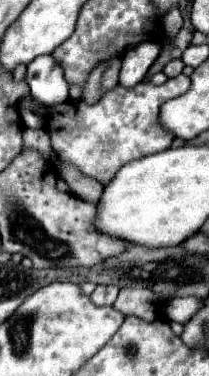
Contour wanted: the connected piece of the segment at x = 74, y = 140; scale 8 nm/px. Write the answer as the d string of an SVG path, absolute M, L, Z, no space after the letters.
M180 74L162 86L154 86L148 80L136 84L134 88L116 86L96 104L68 100L54 108L36 112L46 120L46 130L52 138L54 152L78 166L86 176L96 178L100 184L108 184L124 164L162 152L172 144L172 136L158 126L158 112L166 100L188 92L188 88L190 78Z

